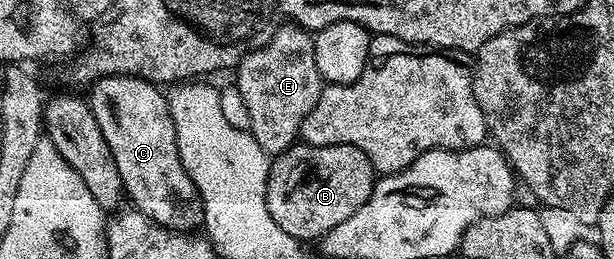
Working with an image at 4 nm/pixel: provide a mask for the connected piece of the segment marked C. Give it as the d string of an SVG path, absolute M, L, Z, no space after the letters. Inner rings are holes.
M141 76L101 77L91 89L94 119L98 119L98 127L102 127L106 143L110 143L110 155L118 163L127 200L162 227L179 233L199 230L196 228L206 221L204 200L180 162L167 96Z

